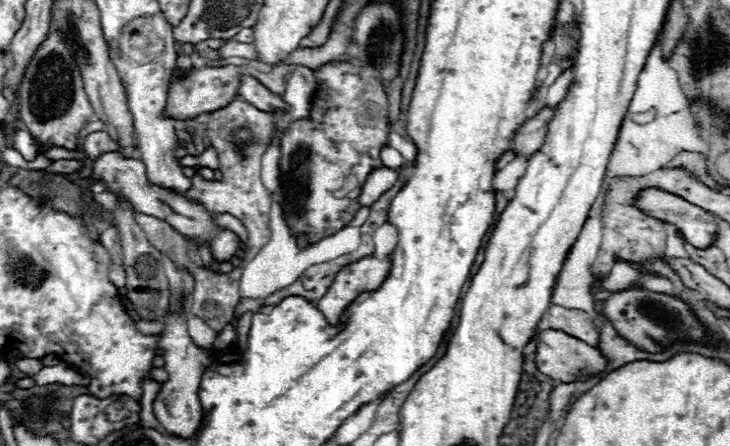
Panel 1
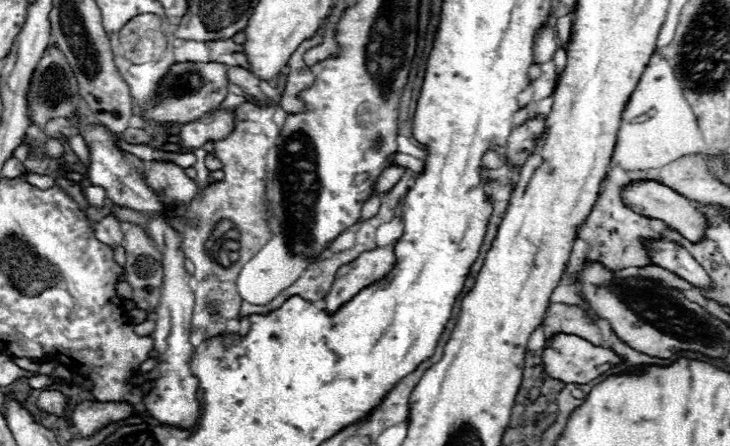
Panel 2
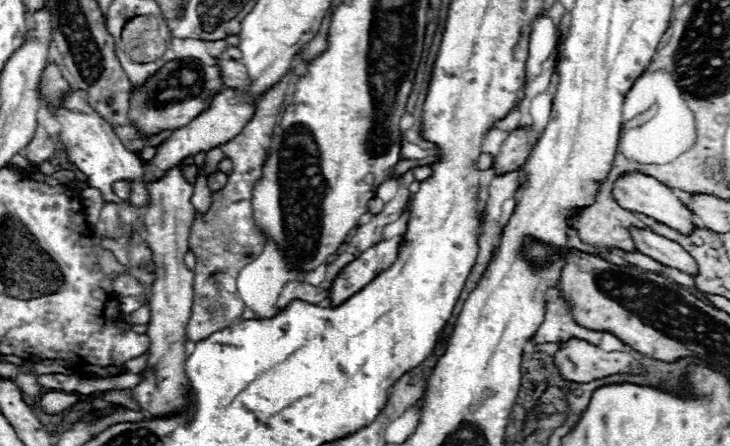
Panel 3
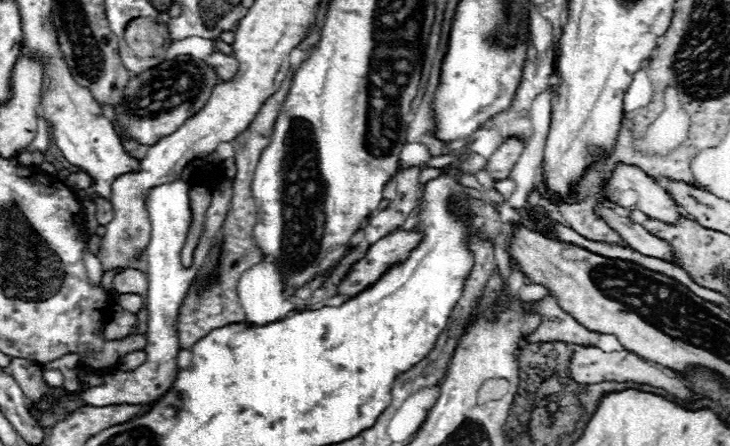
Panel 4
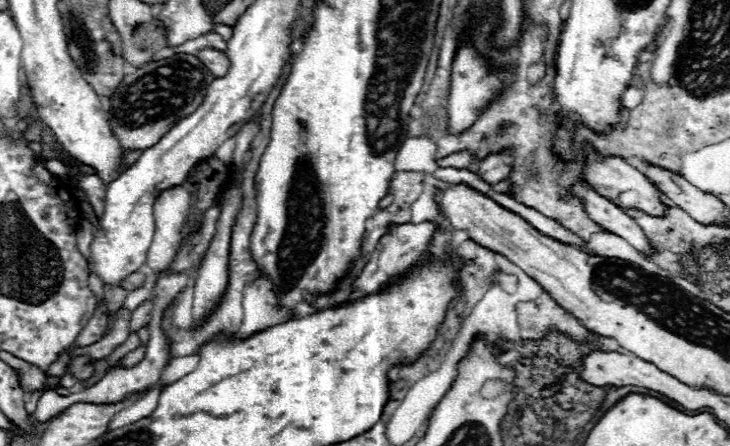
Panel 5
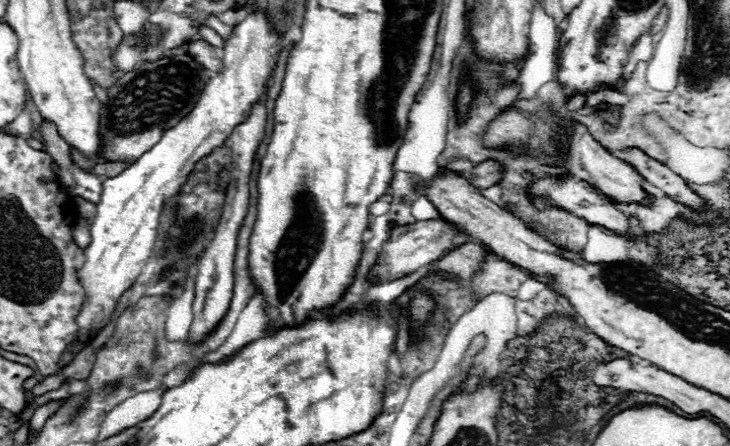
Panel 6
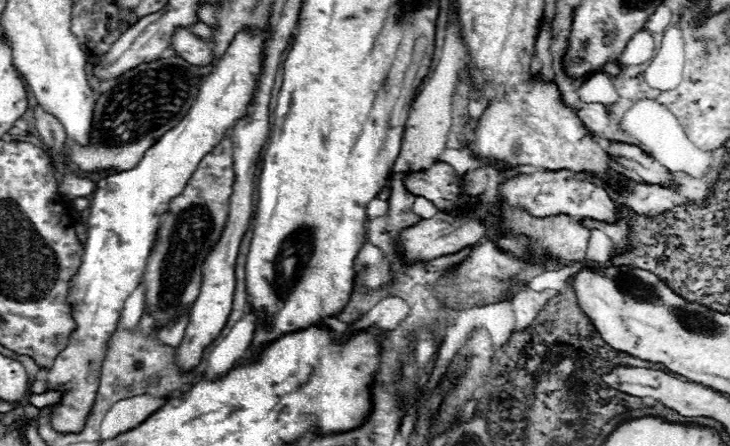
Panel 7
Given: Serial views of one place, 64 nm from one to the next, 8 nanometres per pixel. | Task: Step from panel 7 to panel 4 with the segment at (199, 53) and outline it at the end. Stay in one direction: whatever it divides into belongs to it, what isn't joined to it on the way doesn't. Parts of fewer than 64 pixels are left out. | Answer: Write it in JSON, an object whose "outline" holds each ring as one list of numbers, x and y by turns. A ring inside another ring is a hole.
{"outline":[[214,52,214,54,210,54,208,64,216,70,218,78,224,80,224,82,232,80,234,74,238,72,238,60,232,58,232,56,226,56,226,54,222,54,222,52]]}

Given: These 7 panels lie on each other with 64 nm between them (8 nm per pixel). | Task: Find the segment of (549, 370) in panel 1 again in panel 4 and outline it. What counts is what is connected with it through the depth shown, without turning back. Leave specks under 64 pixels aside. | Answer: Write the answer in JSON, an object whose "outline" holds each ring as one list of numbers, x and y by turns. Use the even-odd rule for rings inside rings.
{"outline":[[578,346,570,358,570,376,572,380,576,380,578,384,596,384,596,382,606,382,606,380,634,380,634,382,642,382,642,384,652,384,656,388,664,388,666,392,670,392,672,396,684,400,684,402,692,402,698,400,700,396,694,396,678,378,670,378,666,374,662,374,660,370,656,370,654,366,650,366,650,362,646,362,644,358,638,358,634,352,622,350,622,352,602,352,596,346]]}

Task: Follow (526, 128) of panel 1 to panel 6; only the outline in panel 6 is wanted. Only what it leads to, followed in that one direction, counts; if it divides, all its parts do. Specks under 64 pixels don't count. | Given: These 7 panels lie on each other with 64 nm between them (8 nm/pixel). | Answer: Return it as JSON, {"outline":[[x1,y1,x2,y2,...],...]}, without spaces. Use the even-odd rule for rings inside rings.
{"outline":[[484,160,476,166,476,170,470,174,470,184,474,188,488,188,492,184,498,184,502,178,502,166,496,160]]}

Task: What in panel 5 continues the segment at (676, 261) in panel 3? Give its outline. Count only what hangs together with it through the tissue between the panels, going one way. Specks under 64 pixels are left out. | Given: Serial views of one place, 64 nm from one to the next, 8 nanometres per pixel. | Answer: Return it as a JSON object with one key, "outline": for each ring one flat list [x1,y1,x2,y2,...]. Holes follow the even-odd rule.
{"outline":[[580,184,572,186,572,192,584,200,588,216,590,216,594,222,602,224,608,232,624,238,630,246,634,246,636,250,642,250,644,254,650,254,650,250,654,250,652,244,650,244,650,240,648,240,646,234,642,232,642,228,640,228,630,216,626,216,620,206,608,202,608,200,606,200,604,196,600,196,596,190,584,188,584,186,580,186]]}

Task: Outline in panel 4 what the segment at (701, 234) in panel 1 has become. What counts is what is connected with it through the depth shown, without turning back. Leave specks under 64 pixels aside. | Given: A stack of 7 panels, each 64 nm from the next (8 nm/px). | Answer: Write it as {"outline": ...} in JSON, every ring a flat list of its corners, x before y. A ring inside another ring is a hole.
{"outline":[[620,164,606,186,606,194,612,204,626,210,640,210,660,222,676,224,684,214,674,198,670,198,670,194,658,186,652,176,636,166]]}

